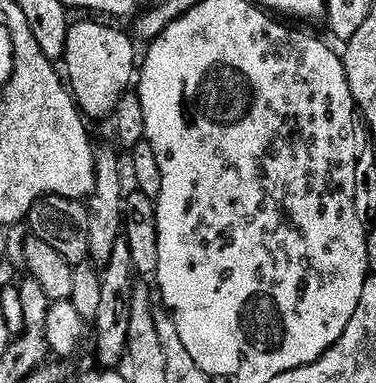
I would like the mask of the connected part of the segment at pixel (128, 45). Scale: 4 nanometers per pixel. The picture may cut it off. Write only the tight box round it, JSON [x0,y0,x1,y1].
[62,18,138,120]

